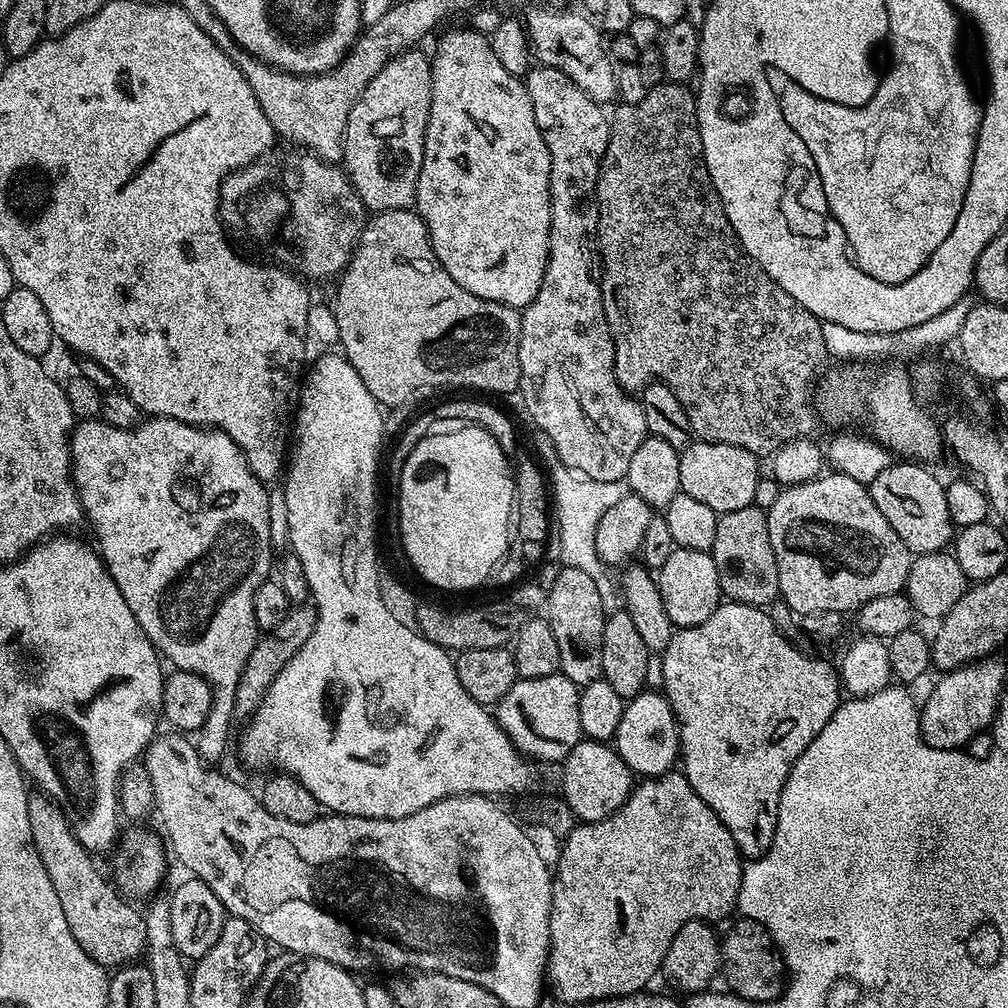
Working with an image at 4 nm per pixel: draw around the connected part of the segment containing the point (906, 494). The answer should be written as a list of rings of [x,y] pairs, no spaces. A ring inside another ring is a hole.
[[[892,462],[874,478],[872,484],[867,485],[870,498],[874,498],[874,506],[882,510],[882,518],[894,526],[894,534],[906,542],[913,554],[943,552],[954,540],[945,485],[940,484],[939,478],[928,468],[931,467],[920,462]]]

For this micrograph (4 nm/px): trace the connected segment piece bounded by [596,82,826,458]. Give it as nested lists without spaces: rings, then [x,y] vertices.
[[[653,83],[649,87],[642,102],[621,103],[620,109],[611,113],[608,145],[600,163],[600,177],[596,183],[596,238],[598,260],[602,265],[598,275],[606,322],[610,326],[614,342],[616,377],[629,394],[639,393],[653,382],[670,386],[670,390],[678,394],[678,402],[682,402],[690,418],[692,431],[699,439],[738,446],[742,450],[750,450],[758,458],[764,458],[764,455],[776,453],[791,440],[811,437],[816,424],[818,425],[818,413],[814,407],[814,385],[821,375],[820,367],[826,361],[821,320],[810,314],[810,310],[794,302],[794,298],[790,298],[790,294],[786,294],[786,290],[782,290],[782,286],[778,286],[778,282],[774,282],[774,278],[770,278],[770,274],[766,274],[766,270],[762,270],[762,266],[758,266],[758,262],[754,262],[754,258],[750,258],[750,254],[746,254],[741,246],[706,170],[700,127],[696,125],[696,96],[693,89],[691,92],[691,87],[683,84],[659,83]]]

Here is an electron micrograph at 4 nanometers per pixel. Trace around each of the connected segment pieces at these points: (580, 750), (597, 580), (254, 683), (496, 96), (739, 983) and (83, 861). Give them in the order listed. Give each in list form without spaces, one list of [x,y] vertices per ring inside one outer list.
[[[581,738],[578,746],[562,761],[564,773],[560,776],[562,798],[570,806],[577,821],[593,824],[605,820],[621,808],[634,787],[634,773],[626,766],[615,747],[602,740]]]
[[[555,458],[549,460],[550,460],[549,464],[546,464],[546,468],[547,468],[546,476],[547,479],[550,481],[550,500],[551,503],[554,505],[554,528],[555,528],[554,536],[555,539],[556,536],[558,539],[560,539],[561,561],[559,563],[563,565],[563,567],[573,568],[574,570],[582,570],[585,572],[585,574],[590,574],[590,578],[594,578],[594,586],[598,586],[598,594],[599,596],[602,597],[602,606],[604,607],[605,613],[611,614],[617,611],[617,609],[621,607],[622,600],[621,597],[618,595],[617,581],[615,584],[615,582],[612,581],[610,577],[608,577],[609,569],[602,562],[602,558],[598,558],[598,546],[596,545],[596,531],[598,530],[598,521],[600,521],[600,519],[602,518],[602,514],[606,514],[606,510],[610,506],[615,506],[615,504],[618,503],[622,497],[629,495],[630,489],[624,480],[619,480],[618,482],[594,482],[594,478],[586,478],[586,474],[582,474],[581,472],[579,472],[578,470],[574,470],[573,468],[567,468],[567,466],[564,465],[563,462],[560,460],[557,460]]]
[[[311,602],[297,604],[289,607],[286,618],[282,618],[274,630],[263,633],[257,639],[254,650],[250,650],[250,658],[246,658],[246,666],[242,666],[242,678],[238,678],[238,690],[234,698],[234,717],[237,721],[247,721],[249,716],[256,713],[266,690],[270,690],[274,678],[278,678],[282,666],[286,666],[286,662],[290,662],[290,658],[294,658],[294,654],[306,646],[306,638],[314,634],[315,625],[316,605]]]
[[[470,26],[464,28],[456,28],[453,32],[448,32],[436,44],[436,53],[431,53],[430,63],[432,66],[432,89],[430,90],[430,118],[426,126],[426,134],[424,135],[424,157],[422,158],[422,170],[418,174],[418,186],[416,187],[416,202],[414,211],[419,214],[424,223],[424,231],[426,233],[427,247],[434,250],[434,254],[438,258],[438,262],[446,270],[446,274],[450,274],[450,278],[454,278],[454,282],[458,282],[458,286],[462,286],[466,290],[470,290],[470,294],[474,294],[483,300],[490,302],[498,302],[505,304],[517,310],[527,308],[530,302],[534,302],[534,294],[538,294],[538,286],[542,286],[542,278],[546,274],[546,262],[548,261],[548,247],[550,246],[550,218],[552,217],[552,195],[548,192],[550,186],[550,150],[546,148],[546,142],[542,138],[542,134],[538,130],[538,126],[534,122],[534,106],[528,97],[528,89],[525,81],[519,76],[510,74],[510,70],[506,70],[506,66],[502,66],[502,62],[498,62],[497,56],[494,55],[492,49],[492,41],[482,33],[474,31]]]
[[[740,918],[732,928],[732,933],[722,940],[722,968],[728,972],[728,980],[732,983],[731,991],[743,1000],[777,1000],[786,987],[786,969],[768,929],[751,918]]]
[[[43,794],[29,795],[28,814],[38,858],[42,858],[42,866],[46,866],[46,874],[54,886],[54,894],[58,894],[58,902],[62,902],[62,914],[66,914],[66,922],[78,946],[82,946],[82,950],[86,950],[86,954],[106,970],[139,961],[148,946],[144,912],[127,904],[104,881],[103,874],[92,861],[95,859],[80,845],[64,817],[64,811],[54,801]]]

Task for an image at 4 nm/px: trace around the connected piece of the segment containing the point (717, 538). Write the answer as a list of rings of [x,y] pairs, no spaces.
[[[753,506],[723,513],[716,521],[711,554],[714,566],[718,566],[720,594],[725,601],[764,608],[780,596],[778,562],[774,558],[774,546],[770,546],[770,526],[765,509]]]

